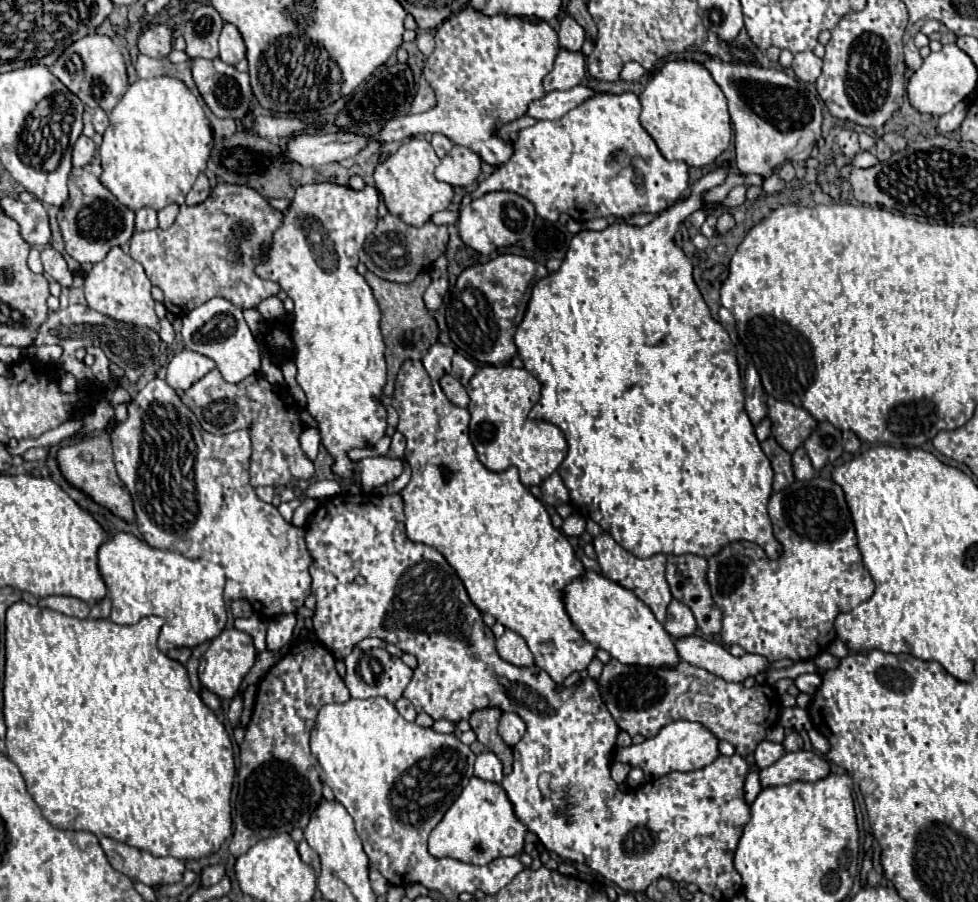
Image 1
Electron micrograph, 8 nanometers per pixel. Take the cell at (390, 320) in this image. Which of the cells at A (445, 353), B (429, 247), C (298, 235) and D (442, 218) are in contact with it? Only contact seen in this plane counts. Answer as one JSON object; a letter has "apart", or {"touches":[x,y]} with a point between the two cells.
{"A":{"touches":[429,348]},"B":{"touches":[394,281]},"C":{"touches":[380,330]},"D":"apart"}

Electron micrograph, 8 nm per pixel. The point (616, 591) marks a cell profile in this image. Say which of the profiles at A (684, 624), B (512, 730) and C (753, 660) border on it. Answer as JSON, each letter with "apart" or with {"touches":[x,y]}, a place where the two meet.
{"A":{"touches":[668,633]},"B":"apart","C":{"touches":[677,650]}}

